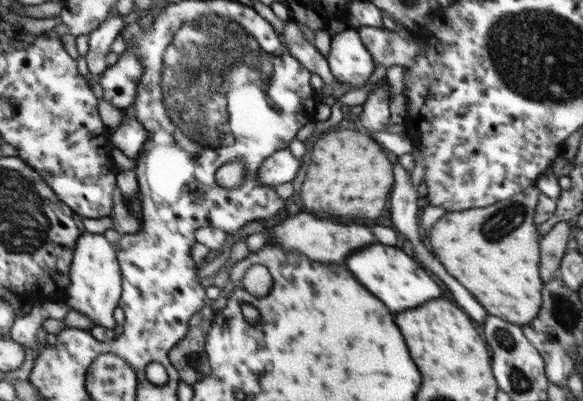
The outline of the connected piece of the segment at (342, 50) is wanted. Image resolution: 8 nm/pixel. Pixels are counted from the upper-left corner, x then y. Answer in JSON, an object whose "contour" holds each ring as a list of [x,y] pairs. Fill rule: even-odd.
{"contour":[[[353,27],[335,35],[326,58],[335,79],[355,88],[365,86],[376,68],[371,52],[363,45],[357,29]]]}

